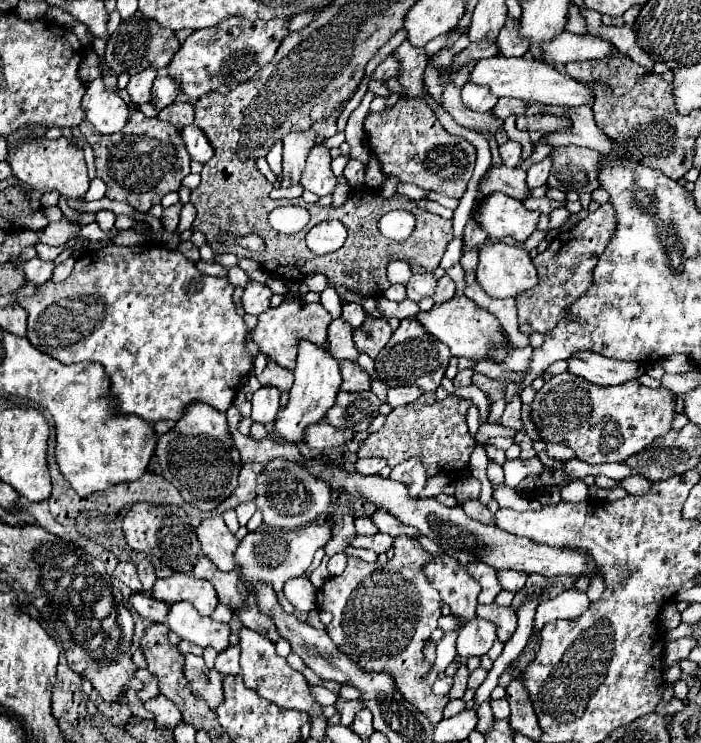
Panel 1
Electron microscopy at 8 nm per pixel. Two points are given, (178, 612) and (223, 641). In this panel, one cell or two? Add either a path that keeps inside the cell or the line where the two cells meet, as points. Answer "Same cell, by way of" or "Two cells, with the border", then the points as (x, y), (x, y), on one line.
Same cell, by way of (201, 629)

